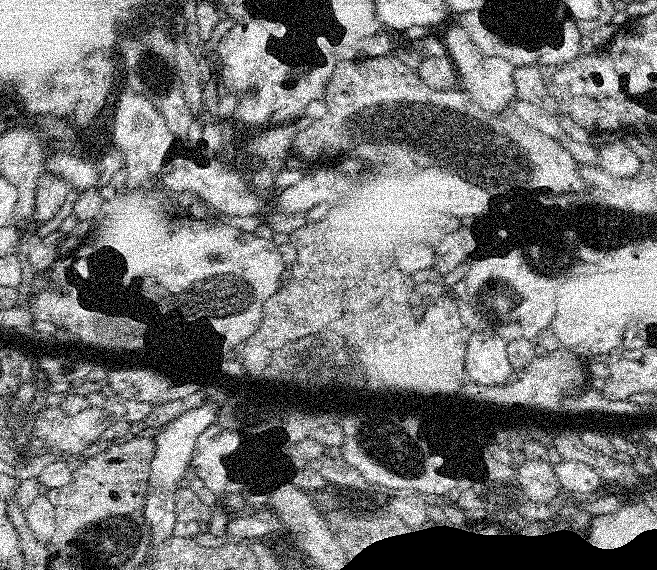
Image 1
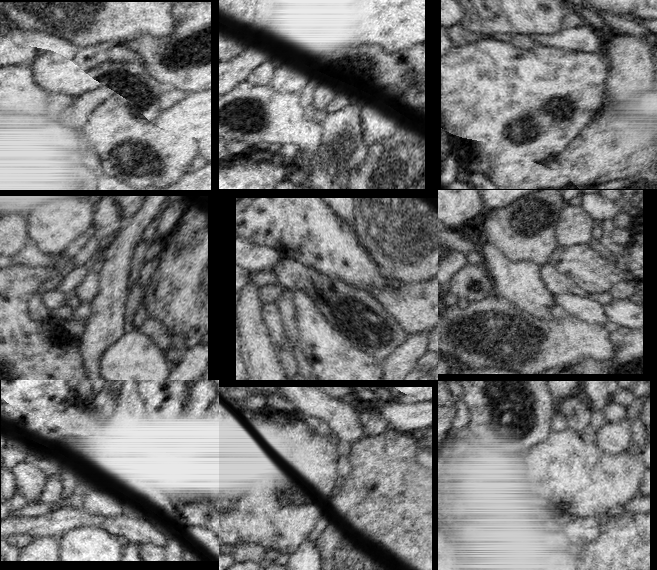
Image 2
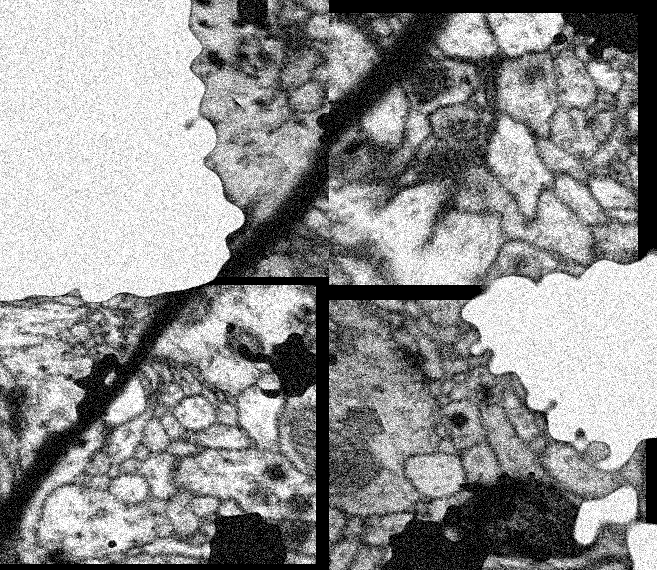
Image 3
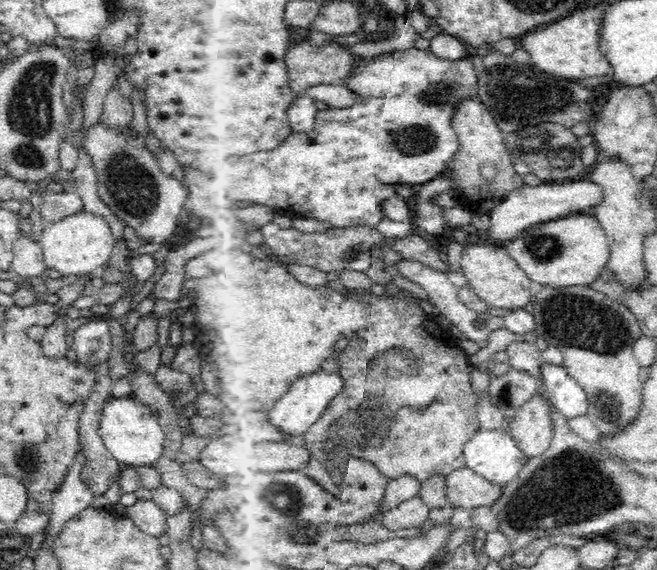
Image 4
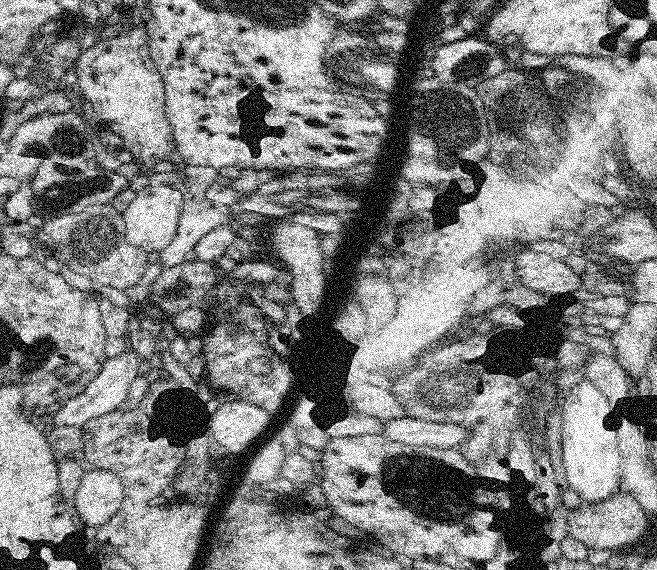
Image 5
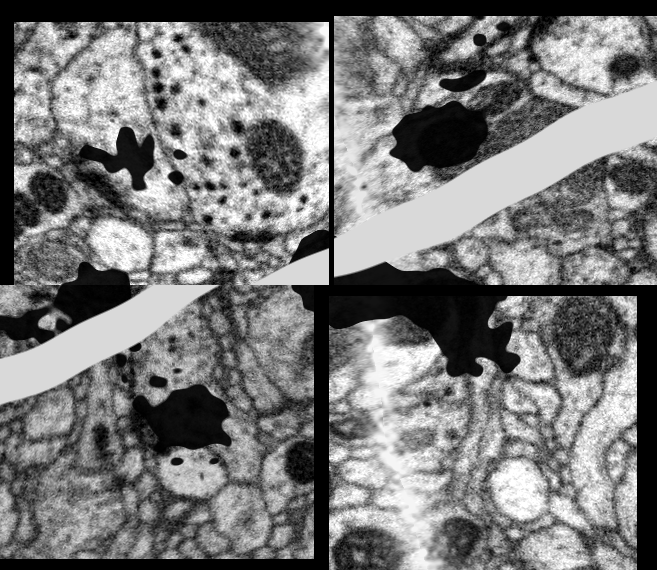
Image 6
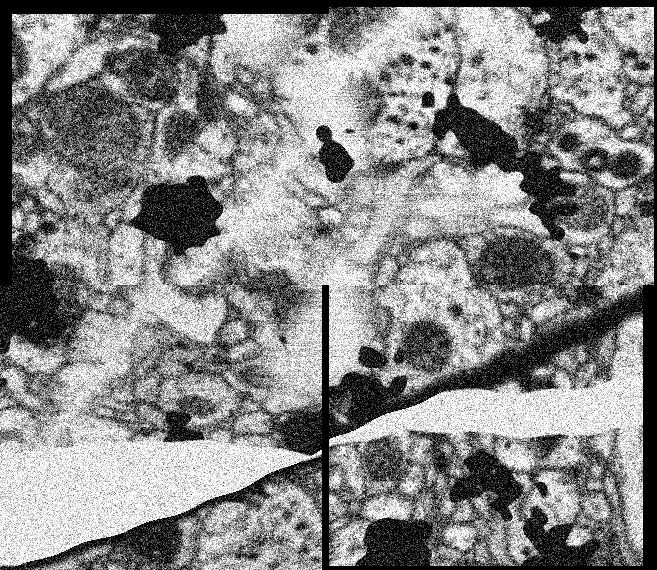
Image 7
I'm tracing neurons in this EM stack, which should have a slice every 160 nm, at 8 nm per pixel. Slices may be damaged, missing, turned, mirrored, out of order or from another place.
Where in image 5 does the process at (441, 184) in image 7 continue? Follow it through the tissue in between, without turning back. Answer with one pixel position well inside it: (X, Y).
(204, 210)

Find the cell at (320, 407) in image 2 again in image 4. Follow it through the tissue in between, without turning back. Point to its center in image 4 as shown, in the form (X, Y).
(466, 323)

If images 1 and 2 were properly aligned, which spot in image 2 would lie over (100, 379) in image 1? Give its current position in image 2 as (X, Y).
(627, 415)

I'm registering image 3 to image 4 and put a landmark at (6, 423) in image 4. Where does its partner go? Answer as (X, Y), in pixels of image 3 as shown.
(38, 427)

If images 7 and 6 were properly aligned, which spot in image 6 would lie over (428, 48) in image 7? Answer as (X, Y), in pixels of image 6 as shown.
(181, 87)

